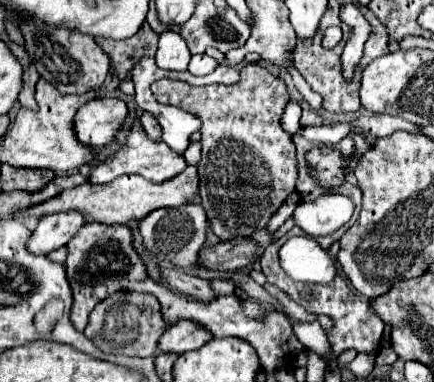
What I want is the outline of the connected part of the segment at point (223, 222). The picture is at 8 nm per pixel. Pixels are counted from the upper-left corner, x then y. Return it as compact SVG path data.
M245 65L241 77L235 85L208 85L189 87L183 81L161 79L151 85L151 93L157 103L179 107L201 119L201 145L203 157L199 163L199 203L203 205L209 229L221 241L231 241L233 237L251 237L255 231L263 229L271 215L283 205L283 201L295 191L297 183L297 159L291 135L281 129L281 115L289 101L283 79L273 75L261 65Z

